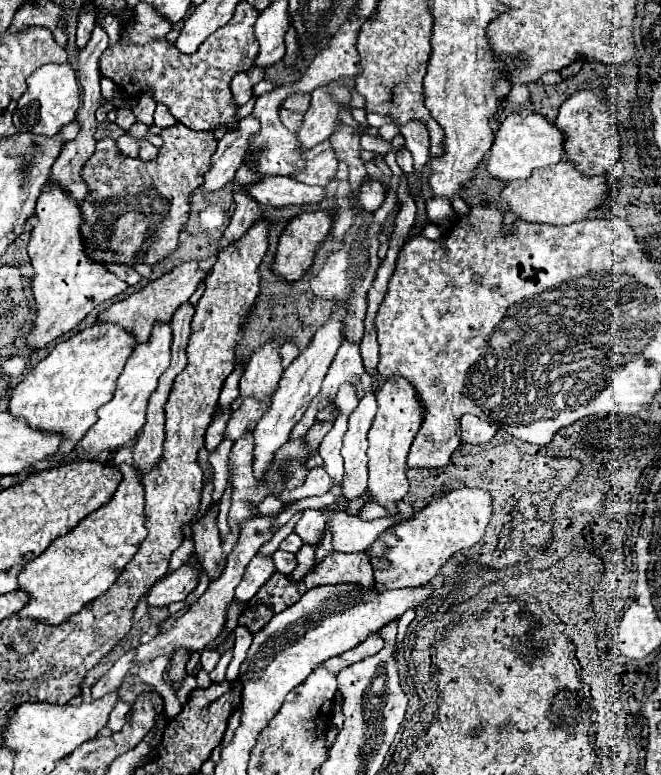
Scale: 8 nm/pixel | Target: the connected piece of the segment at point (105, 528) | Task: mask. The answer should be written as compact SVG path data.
M128 468L130 472L124 472L122 482L118 484L116 494L108 504L92 512L86 520L82 520L70 534L60 536L54 540L40 556L30 560L24 566L24 572L20 574L20 590L26 590L30 594L30 602L26 608L22 608L20 616L34 616L42 622L48 624L62 624L68 616L76 614L82 606L104 594L118 578L118 574L124 570L124 566L132 560L136 554L140 542L146 538L146 528L144 528L144 488L142 488L142 476L138 474L138 468Z

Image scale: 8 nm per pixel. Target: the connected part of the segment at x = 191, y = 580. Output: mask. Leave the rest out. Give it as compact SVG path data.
M182 564L176 572L172 572L168 578L156 582L146 596L150 606L168 606L172 602L182 602L186 596L198 586L202 568L192 564Z

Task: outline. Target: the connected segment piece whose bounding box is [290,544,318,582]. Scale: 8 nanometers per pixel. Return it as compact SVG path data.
M304 544L302 548L300 548L300 552L296 554L296 558L298 558L298 566L296 566L296 570L290 574L290 580L294 580L294 582L300 582L300 580L304 580L304 576L312 570L312 566L314 566L314 550L316 550L318 546L308 546L308 544Z

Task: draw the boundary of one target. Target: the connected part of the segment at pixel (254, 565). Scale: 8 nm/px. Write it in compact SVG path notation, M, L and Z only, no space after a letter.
M258 554L250 560L244 578L240 582L240 586L236 588L236 598L242 602L248 602L264 582L270 580L270 576L276 572L274 560L270 554Z

